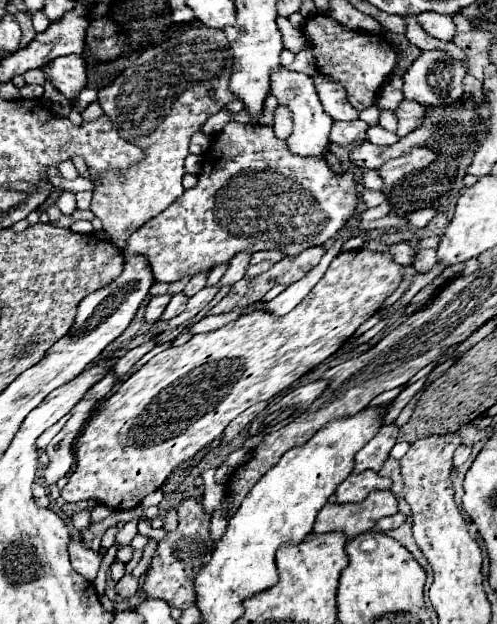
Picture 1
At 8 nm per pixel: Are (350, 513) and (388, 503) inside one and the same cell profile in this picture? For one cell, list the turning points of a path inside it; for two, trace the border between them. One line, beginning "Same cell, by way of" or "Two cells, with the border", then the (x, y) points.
Same cell, by way of (358, 508), (370, 499)

